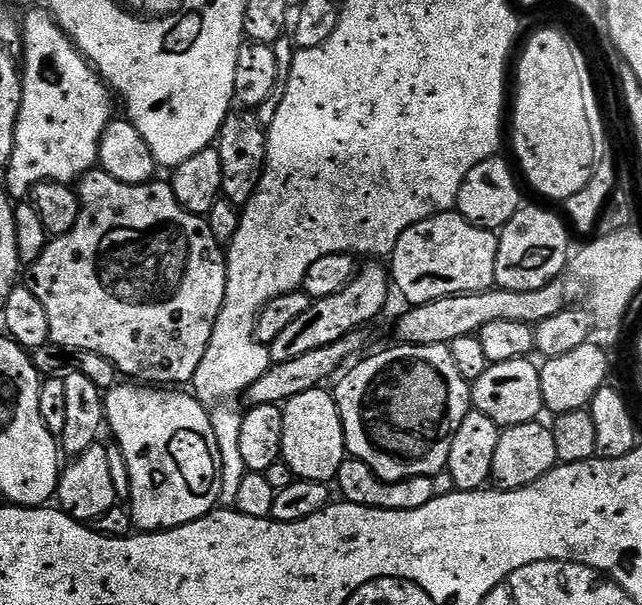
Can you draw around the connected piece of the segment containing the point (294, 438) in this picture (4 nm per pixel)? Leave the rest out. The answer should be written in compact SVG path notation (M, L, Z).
M321 386L314 390L306 390L306 394L298 394L294 398L285 400L282 405L284 417L282 418L282 459L288 463L293 477L301 480L335 481L342 462L346 459L344 446L344 431L342 430L342 418L336 405L335 395L327 392L327 387Z

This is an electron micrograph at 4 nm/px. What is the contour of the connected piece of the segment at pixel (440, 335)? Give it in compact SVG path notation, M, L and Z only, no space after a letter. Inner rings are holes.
M560 282L542 286L538 290L515 292L505 288L493 288L491 292L475 292L435 300L429 304L409 307L408 313L400 320L396 332L405 344L446 344L451 345L454 338L479 334L482 326L490 322L522 322L523 324L541 324L546 318L563 312L566 307L564 288Z

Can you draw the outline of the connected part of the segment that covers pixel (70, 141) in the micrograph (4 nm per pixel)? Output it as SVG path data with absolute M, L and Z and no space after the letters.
M32 12L22 20L22 83L20 86L20 110L14 132L14 154L3 173L9 197L24 198L34 186L49 180L75 185L87 172L97 167L100 159L100 139L114 119L113 93L100 79L100 73L88 63L76 48L75 42L61 30L51 12Z

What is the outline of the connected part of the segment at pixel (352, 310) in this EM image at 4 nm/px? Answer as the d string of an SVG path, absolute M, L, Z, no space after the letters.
M380 262L365 264L368 265L365 268L363 265L357 271L356 277L341 292L313 302L306 314L290 322L290 326L286 326L286 330L282 330L278 338L274 338L270 346L273 364L290 362L290 358L302 358L302 354L310 354L310 350L318 350L322 346L338 342L338 338L349 336L350 333L368 326L364 324L370 323L387 306L388 288L390 292L389 269L385 265L383 268L380 265L383 263Z

